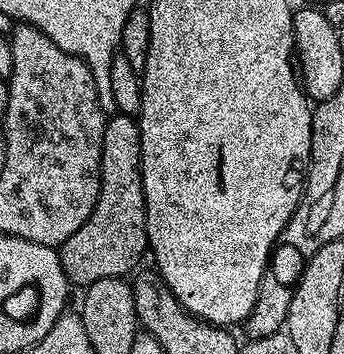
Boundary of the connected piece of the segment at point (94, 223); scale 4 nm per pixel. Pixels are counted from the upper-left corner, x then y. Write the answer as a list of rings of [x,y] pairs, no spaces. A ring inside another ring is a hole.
[[[116,113],[106,121],[103,132],[101,191],[97,197],[97,206],[91,212],[89,219],[81,225],[79,232],[75,232],[59,247],[63,272],[70,283],[78,288],[90,286],[95,280],[125,278],[128,270],[138,269],[137,261],[143,256],[146,257],[148,244],[145,227],[145,197],[141,179],[141,127],[134,115]]]

